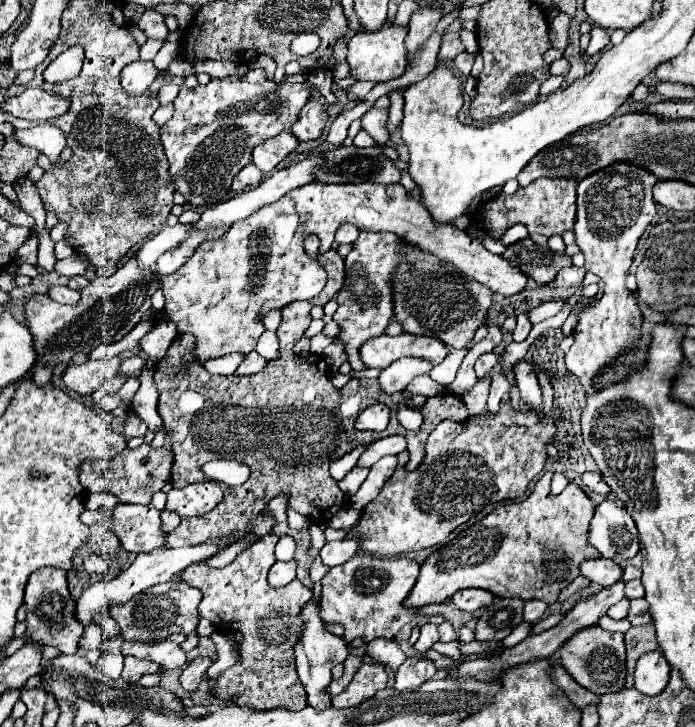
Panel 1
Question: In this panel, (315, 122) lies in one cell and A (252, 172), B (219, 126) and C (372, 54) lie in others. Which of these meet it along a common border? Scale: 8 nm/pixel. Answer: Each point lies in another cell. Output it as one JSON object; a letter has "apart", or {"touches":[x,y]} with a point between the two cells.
{"A":"apart","B":{"touches":[298,114]},"C":"apart"}

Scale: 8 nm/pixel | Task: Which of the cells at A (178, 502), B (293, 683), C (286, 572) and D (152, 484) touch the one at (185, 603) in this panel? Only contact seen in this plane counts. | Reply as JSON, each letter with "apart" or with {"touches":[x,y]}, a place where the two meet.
{"A":"apart","B":{"touches":[198,589]},"C":"apart","D":"apart"}

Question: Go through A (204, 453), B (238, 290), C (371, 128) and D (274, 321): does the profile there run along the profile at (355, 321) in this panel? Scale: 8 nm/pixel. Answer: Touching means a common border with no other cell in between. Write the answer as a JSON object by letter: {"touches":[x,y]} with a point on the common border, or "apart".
{"A":{"touches":[344,278]},"B":{"touches":[382,231]},"C":"apart","D":"apart"}

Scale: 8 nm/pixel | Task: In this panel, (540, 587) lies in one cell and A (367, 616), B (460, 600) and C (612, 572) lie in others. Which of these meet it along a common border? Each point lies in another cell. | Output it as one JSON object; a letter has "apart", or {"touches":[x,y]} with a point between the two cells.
{"A":{"touches":[411,591]},"B":{"touches":[473,587]},"C":{"touches":[585,561]}}

